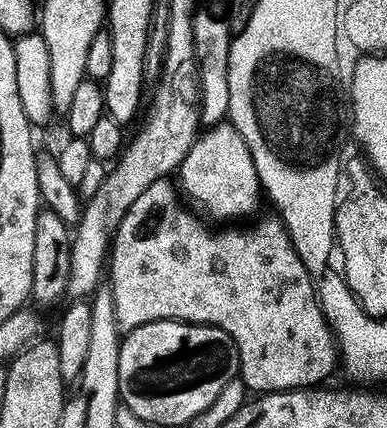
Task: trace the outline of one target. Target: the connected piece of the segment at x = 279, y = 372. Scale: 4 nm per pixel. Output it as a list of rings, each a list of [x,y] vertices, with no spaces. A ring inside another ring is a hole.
[[[161,178],[134,198],[116,225],[106,274],[112,278],[110,287],[114,294],[117,329],[127,334],[155,320],[211,324],[230,334],[240,351],[238,376],[249,393],[291,392],[293,388],[323,385],[327,381],[324,379],[338,368],[338,345],[332,327],[320,309],[304,258],[294,250],[294,242],[279,215],[253,219],[249,228],[211,232],[207,228],[209,225],[195,211],[187,210],[192,211],[186,207],[177,185],[171,179]]]

